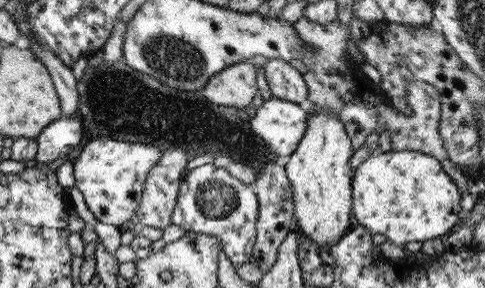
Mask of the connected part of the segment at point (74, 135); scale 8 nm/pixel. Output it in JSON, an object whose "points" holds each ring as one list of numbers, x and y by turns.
{"points":[[60,116,46,125,34,138,36,154,32,163,49,164,57,158,63,158,81,141,82,127,79,119]]}

